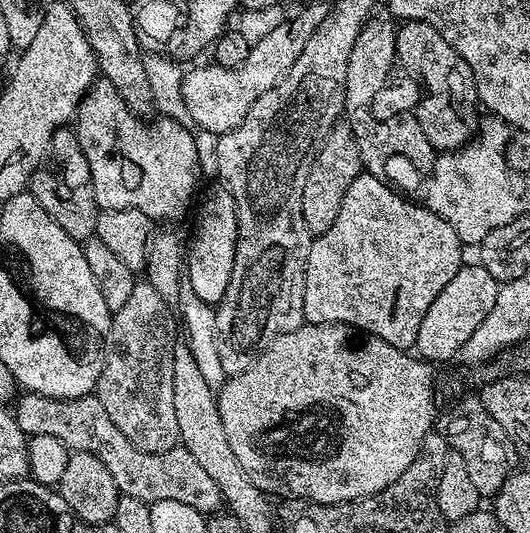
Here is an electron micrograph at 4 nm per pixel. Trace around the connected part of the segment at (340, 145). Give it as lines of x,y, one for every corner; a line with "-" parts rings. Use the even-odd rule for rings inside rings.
337,124
329,132
325,144
317,152
313,164
309,168
309,176
305,176
305,188
301,192
301,212
305,216
305,224
311,235
329,232
333,220
337,220
337,212
341,212
341,200
345,200
345,192
349,192
349,184
364,173
361,143
356,131
347,124

